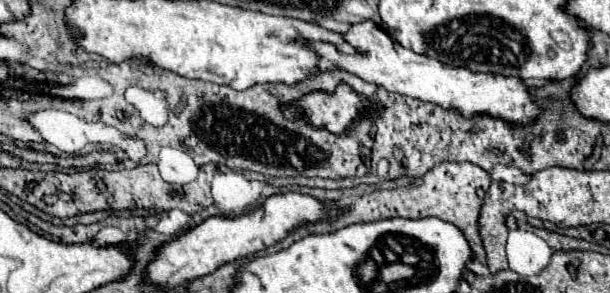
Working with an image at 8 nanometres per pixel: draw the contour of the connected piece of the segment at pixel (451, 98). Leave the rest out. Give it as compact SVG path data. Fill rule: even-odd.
M361 21L355 25L349 25L349 29L343 35L343 41L353 45L357 53L347 55L337 51L333 43L325 41L307 41L305 45L311 47L321 59L331 61L335 67L345 69L369 83L381 85L387 91L403 93L409 97L417 97L421 101L437 103L445 109L453 107L465 117L477 115L477 113L487 113L491 117L501 117L511 123L529 123L531 119L537 117L539 109L531 103L527 87L521 83L517 77L495 77L495 75L481 75L481 73L471 73L469 69L455 69L449 65L439 65L439 61L427 57L427 55L417 55L411 49L401 47L373 21Z

